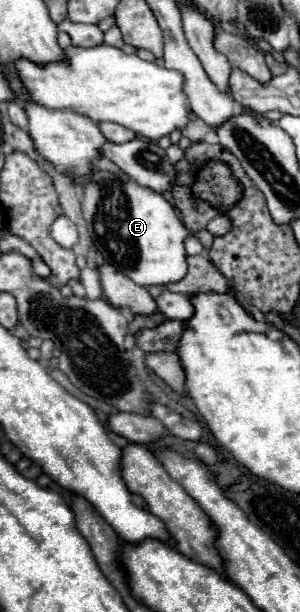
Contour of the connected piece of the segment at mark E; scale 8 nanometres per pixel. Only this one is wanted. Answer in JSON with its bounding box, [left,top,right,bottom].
[82,170,194,286]

